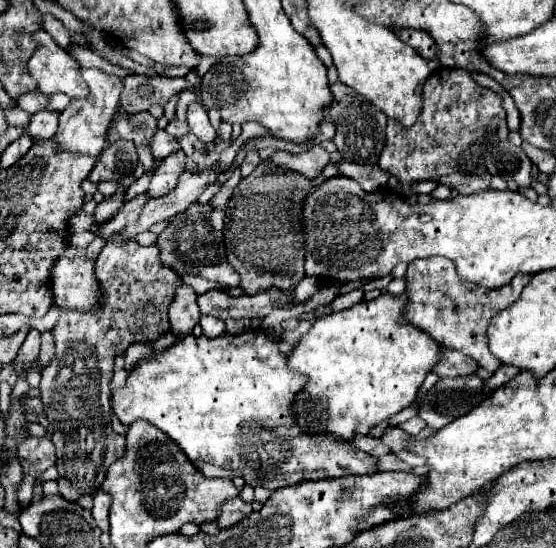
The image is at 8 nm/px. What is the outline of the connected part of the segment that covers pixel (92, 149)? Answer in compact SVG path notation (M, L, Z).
M82 69L82 77L90 87L90 97L72 99L72 105L60 113L60 125L52 139L56 143L56 151L72 151L72 153L98 157L106 147L106 131L118 107L122 81L118 77L106 75L100 69Z

